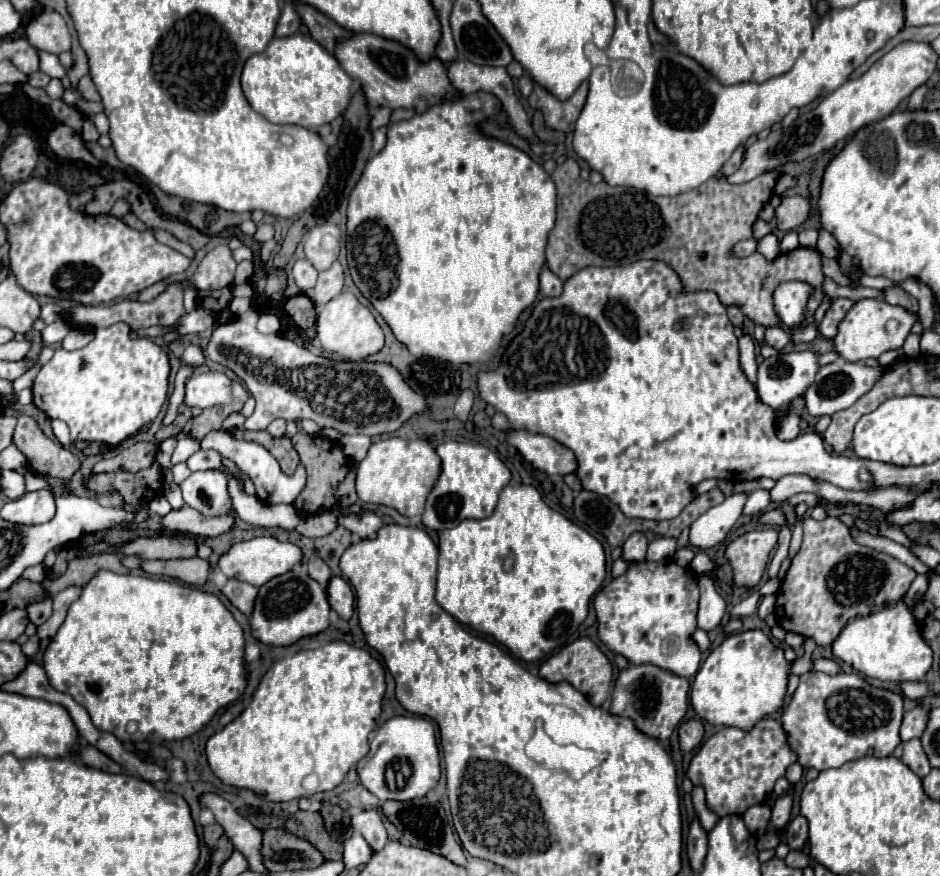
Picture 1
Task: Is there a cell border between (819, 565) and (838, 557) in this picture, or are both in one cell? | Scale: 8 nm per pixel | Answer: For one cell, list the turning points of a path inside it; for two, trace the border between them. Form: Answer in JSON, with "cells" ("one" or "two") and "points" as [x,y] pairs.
{"cells":"one","points":[[828,562]]}

